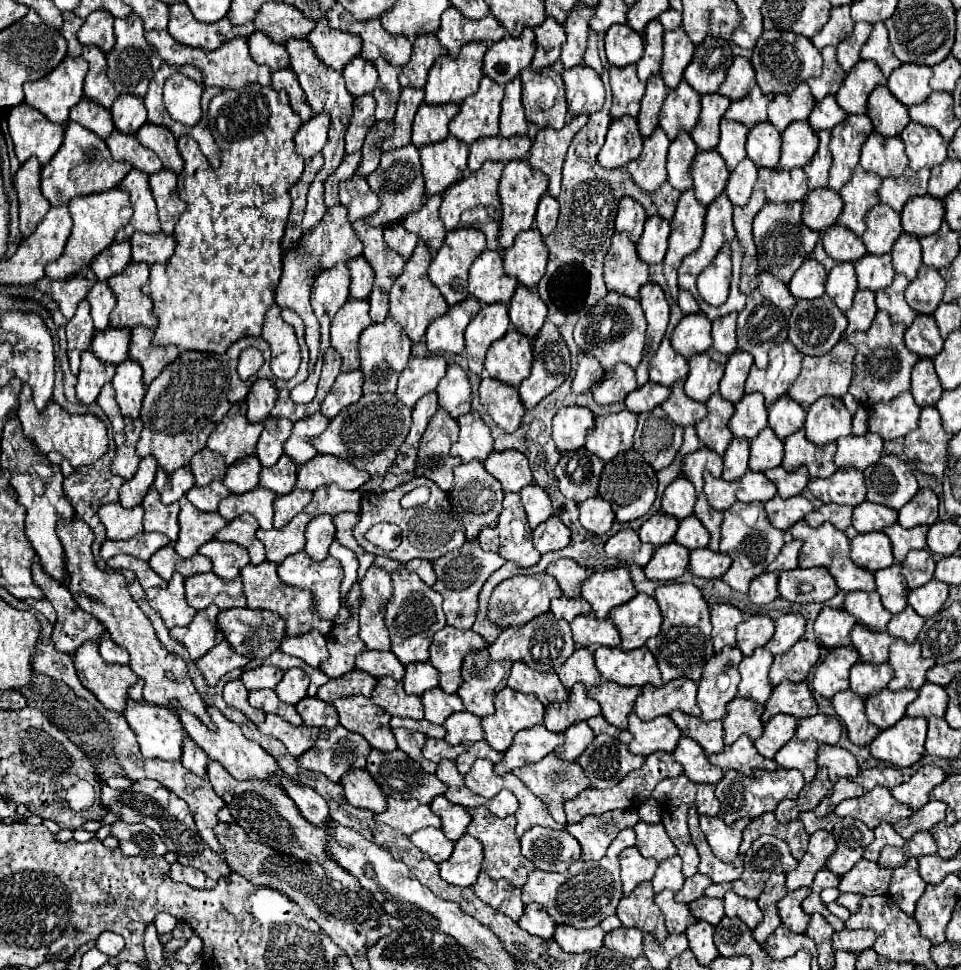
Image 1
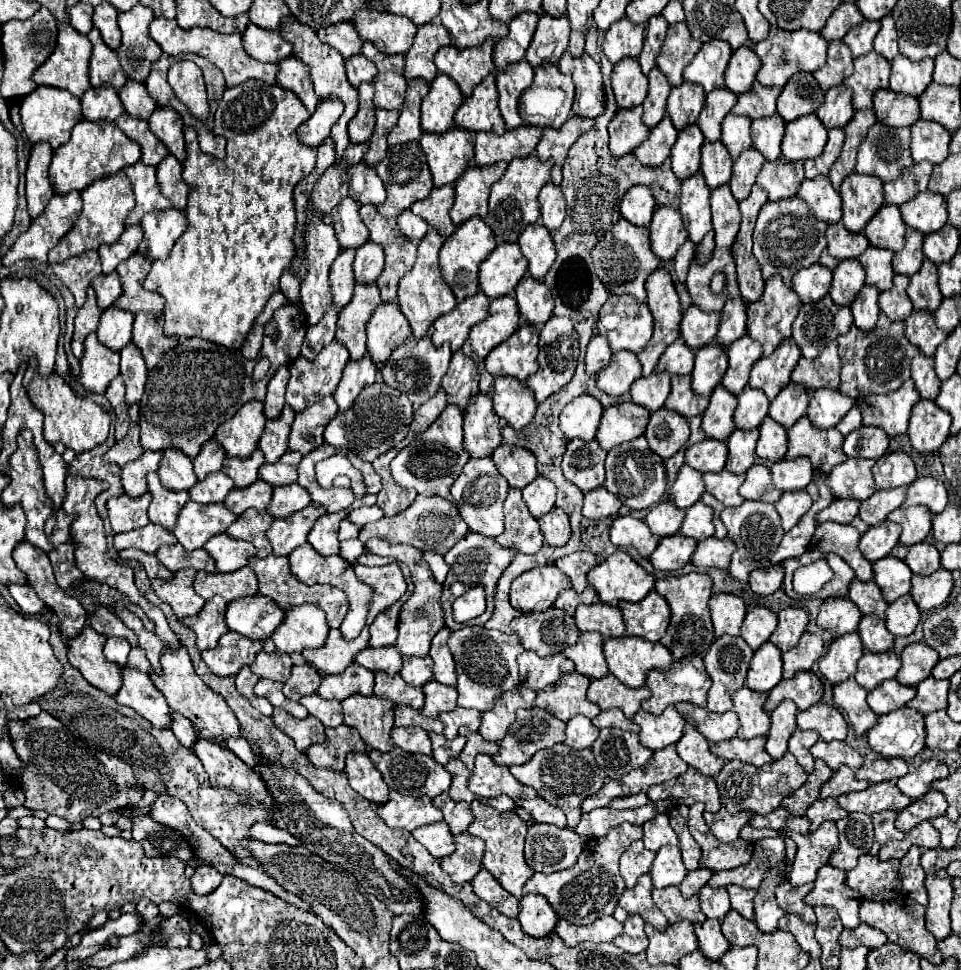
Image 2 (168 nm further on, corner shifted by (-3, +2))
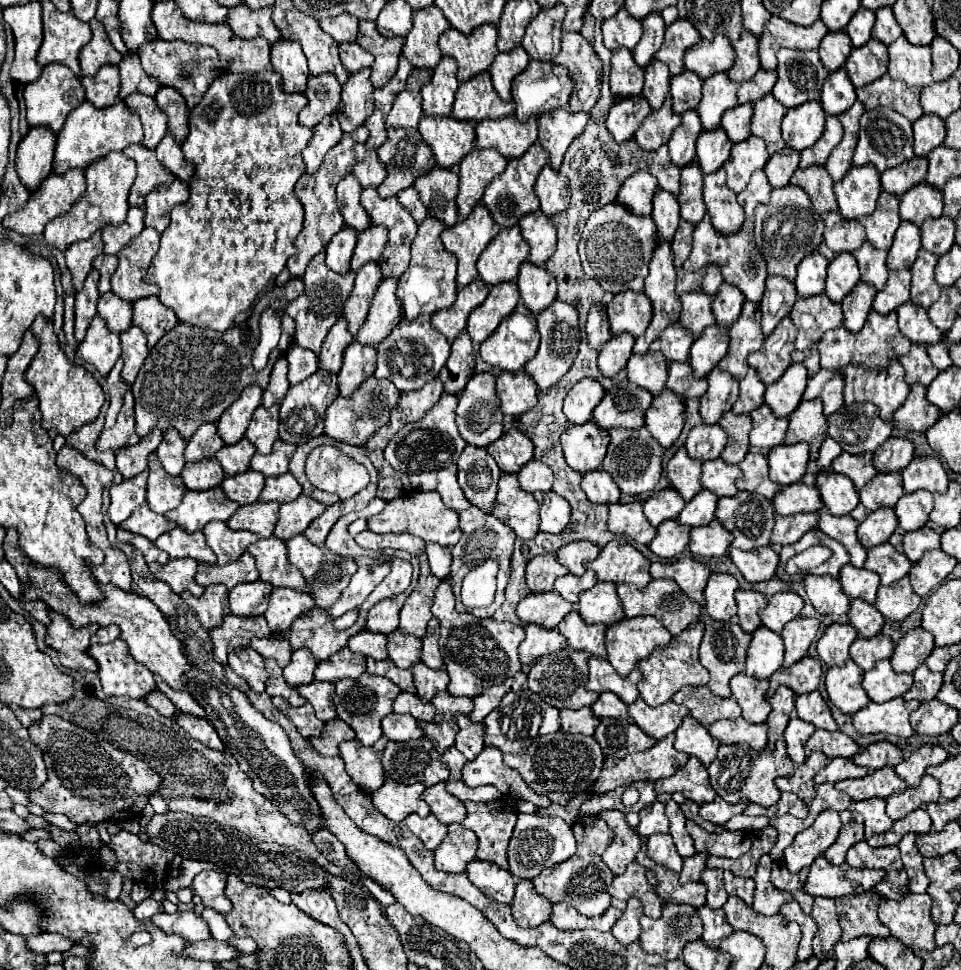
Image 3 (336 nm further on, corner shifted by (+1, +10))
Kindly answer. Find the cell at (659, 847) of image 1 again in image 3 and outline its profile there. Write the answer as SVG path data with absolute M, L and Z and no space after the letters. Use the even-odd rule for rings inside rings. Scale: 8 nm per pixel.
M654 802L648 808L640 810L640 824L638 824L638 832L642 836L652 836L656 832L668 832L668 818L664 814L664 804L662 802Z

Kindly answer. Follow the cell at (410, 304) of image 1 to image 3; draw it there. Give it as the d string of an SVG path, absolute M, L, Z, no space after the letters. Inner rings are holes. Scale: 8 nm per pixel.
M428 216L424 222L418 224L416 238L412 240L412 260L408 270L398 280L398 298L404 306L404 314L408 320L414 320L422 314L434 314L438 310L450 308L456 300L456 256L448 254L448 250L442 246L440 234L444 232L444 224L440 220Z

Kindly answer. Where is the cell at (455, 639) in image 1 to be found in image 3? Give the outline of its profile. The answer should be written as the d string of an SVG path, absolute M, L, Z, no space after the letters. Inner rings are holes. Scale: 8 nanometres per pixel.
M436 618L428 622L428 634L422 638L422 654L420 660L428 668L442 668L442 656L438 650L438 636L440 636L440 624Z

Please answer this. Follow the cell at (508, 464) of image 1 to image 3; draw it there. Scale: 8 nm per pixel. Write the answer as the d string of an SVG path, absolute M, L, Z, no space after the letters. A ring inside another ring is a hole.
M510 428L496 442L492 442L486 450L496 460L502 472L518 474L520 468L532 460L534 444L526 434L522 434L516 428Z

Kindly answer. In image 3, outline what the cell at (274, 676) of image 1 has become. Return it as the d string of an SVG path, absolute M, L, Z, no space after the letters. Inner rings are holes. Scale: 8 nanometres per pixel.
M268 636L268 638L256 638L250 642L250 646L260 652L264 658L274 658L282 668L290 662L290 654L292 654L292 648L290 648L290 642L286 636Z

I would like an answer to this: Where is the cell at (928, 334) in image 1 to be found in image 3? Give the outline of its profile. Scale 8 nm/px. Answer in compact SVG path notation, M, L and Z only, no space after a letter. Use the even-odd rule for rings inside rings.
M906 302L898 308L898 326L900 332L910 338L910 342L916 344L936 344L936 340L942 340L942 332L930 322L928 312L922 306Z

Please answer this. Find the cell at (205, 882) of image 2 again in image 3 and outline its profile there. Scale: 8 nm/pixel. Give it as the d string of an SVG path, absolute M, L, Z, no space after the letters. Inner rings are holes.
M204 870L194 878L192 884L194 892L202 898L202 904L226 914L232 910L232 902L224 896L224 888L226 888L226 874L218 872L218 870Z

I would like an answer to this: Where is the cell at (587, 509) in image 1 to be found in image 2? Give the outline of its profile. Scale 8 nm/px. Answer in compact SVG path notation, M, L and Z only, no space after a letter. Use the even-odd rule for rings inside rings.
M604 486L590 490L584 494L584 506L582 506L582 514L590 520L602 520L602 518L614 518L620 510L622 502L610 494Z

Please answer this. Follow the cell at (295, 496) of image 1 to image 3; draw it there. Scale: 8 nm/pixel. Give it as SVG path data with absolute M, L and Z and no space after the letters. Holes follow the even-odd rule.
M288 472L284 476L276 476L276 478L266 478L266 486L260 494L262 502L292 502L302 494L302 486L296 482L296 478Z

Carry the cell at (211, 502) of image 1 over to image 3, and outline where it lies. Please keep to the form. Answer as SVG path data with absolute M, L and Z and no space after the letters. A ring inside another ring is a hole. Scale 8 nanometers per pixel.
M208 458L208 460L200 460L200 462L188 462L180 476L182 476L188 490L198 490L198 492L220 486L224 480L222 466L216 458Z

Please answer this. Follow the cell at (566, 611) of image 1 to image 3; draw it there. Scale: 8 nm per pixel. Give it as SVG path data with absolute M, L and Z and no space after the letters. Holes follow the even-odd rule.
M586 570L582 576L574 576L574 574L566 574L562 578L558 578L554 582L554 588L562 594L562 598L566 598L570 604L578 604L578 596L584 590L590 590L596 584L596 574L592 570Z

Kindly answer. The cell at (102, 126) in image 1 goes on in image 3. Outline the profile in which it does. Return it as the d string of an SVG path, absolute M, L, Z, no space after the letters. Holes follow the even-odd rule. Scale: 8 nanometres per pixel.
M104 66L94 76L81 79L85 89L86 100L96 108L108 108L118 100L120 90L120 74L118 66Z

